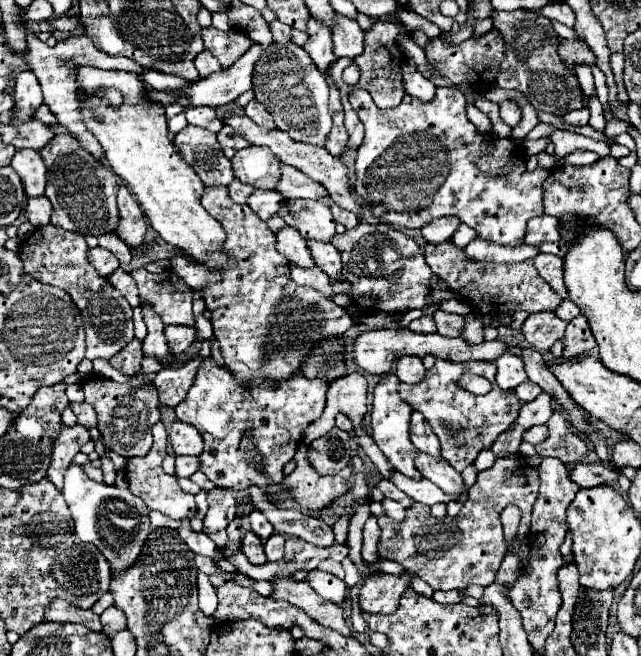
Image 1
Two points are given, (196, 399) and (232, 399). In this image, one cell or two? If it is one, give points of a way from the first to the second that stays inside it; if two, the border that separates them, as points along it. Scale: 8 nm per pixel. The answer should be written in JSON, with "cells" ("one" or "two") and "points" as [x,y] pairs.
{"cells":"one","points":[[214,397]]}

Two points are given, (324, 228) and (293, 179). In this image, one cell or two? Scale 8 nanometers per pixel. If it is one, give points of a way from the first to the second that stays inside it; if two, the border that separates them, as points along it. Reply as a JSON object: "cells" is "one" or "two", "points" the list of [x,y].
{"cells":"two","points":[[283,198],[302,198],[312,201],[321,201],[324,202],[327,206],[331,207]]}

